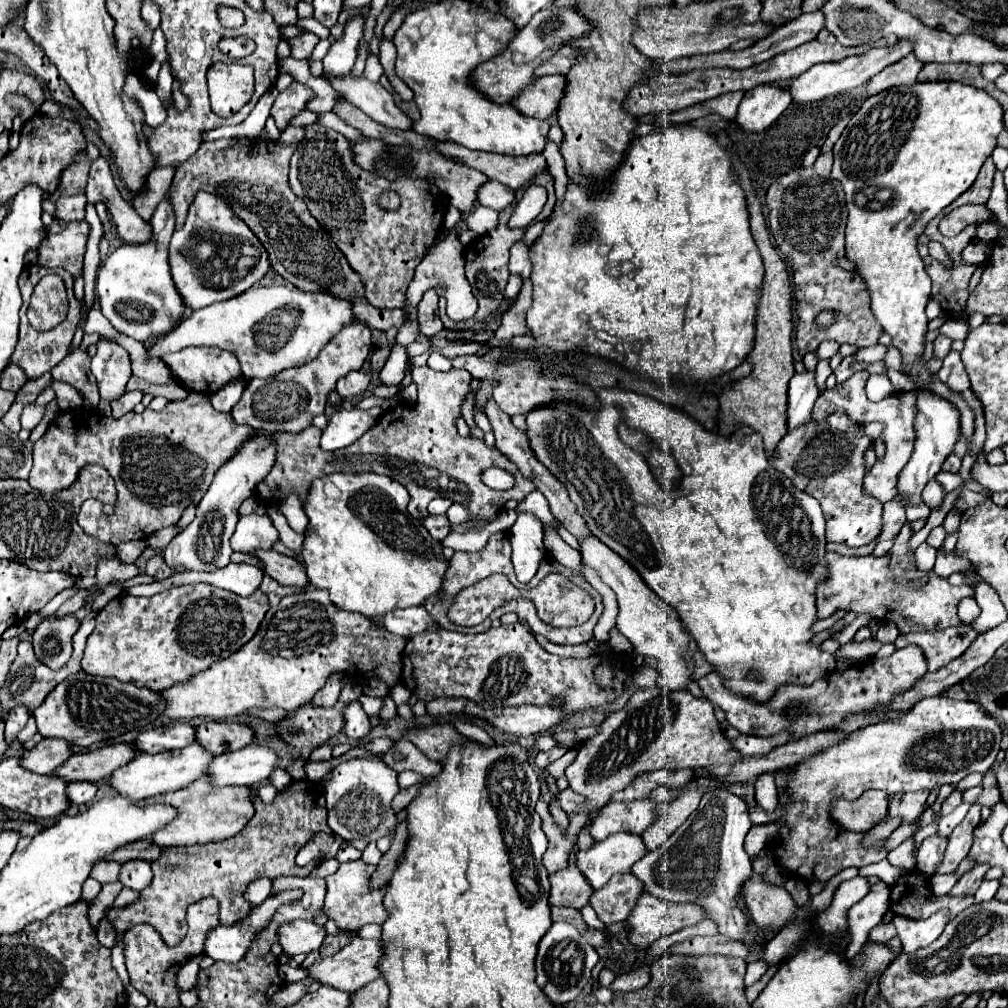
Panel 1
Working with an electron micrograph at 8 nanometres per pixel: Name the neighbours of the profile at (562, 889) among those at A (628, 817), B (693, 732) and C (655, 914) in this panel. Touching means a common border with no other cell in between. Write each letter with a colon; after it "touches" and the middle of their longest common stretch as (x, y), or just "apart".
A: apart
B: touches (567, 864)
C: apart

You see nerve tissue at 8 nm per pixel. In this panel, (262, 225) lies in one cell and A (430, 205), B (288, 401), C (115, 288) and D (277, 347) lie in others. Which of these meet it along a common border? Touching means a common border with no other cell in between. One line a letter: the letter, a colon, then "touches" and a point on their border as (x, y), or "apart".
A: touches (339, 249)
B: touches (364, 323)
C: touches (173, 209)
D: touches (325, 293)

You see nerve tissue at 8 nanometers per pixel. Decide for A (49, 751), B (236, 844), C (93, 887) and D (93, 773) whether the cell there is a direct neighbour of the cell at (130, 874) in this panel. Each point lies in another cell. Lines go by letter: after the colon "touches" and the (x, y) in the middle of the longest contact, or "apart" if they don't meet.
A: apart
B: touches (151, 877)
C: apart
D: apart

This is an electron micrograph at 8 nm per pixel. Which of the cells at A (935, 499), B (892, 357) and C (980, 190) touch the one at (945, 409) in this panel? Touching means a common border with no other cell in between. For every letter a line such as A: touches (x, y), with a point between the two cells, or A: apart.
A: touches (924, 487)
B: touches (900, 356)
C: touches (974, 183)

